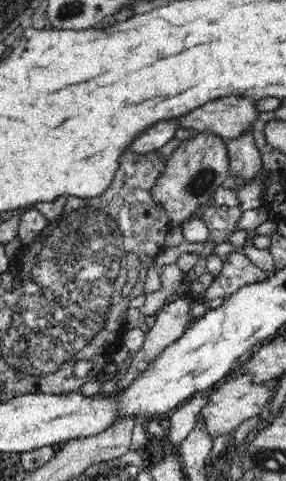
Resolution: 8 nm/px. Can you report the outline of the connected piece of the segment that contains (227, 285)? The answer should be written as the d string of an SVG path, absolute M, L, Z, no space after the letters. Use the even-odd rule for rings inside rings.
M239 252L228 253L221 256L221 259L223 266L220 275L213 278L212 284L201 292L202 300L206 303L214 298L227 299L243 286L260 282L269 276L269 273L257 268L244 254Z

